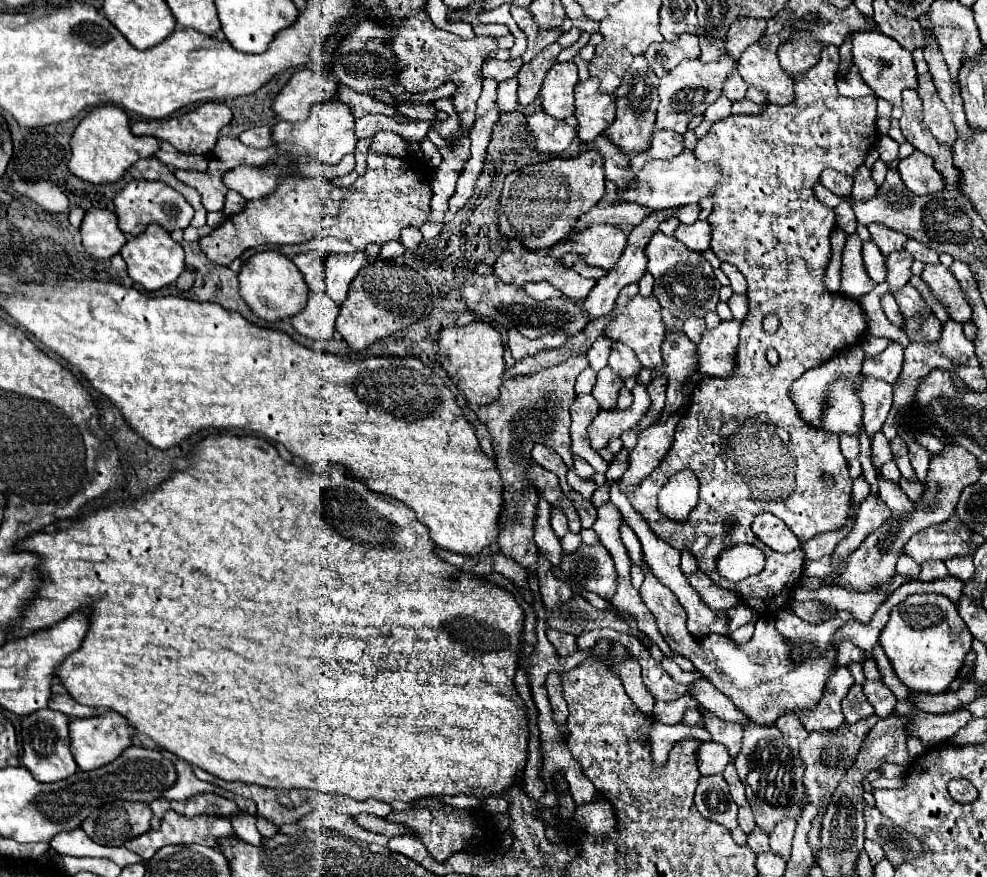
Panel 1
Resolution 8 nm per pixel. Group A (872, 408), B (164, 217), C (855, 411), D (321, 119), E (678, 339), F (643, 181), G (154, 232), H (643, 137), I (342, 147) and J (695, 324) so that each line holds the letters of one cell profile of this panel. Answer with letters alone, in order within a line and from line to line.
A
B
C
D I
E
F
G
H
J

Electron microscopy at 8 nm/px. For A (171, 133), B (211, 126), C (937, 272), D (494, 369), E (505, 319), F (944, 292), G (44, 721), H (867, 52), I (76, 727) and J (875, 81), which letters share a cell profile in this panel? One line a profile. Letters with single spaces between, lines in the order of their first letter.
A B
C F
D
E
G
H J
I

